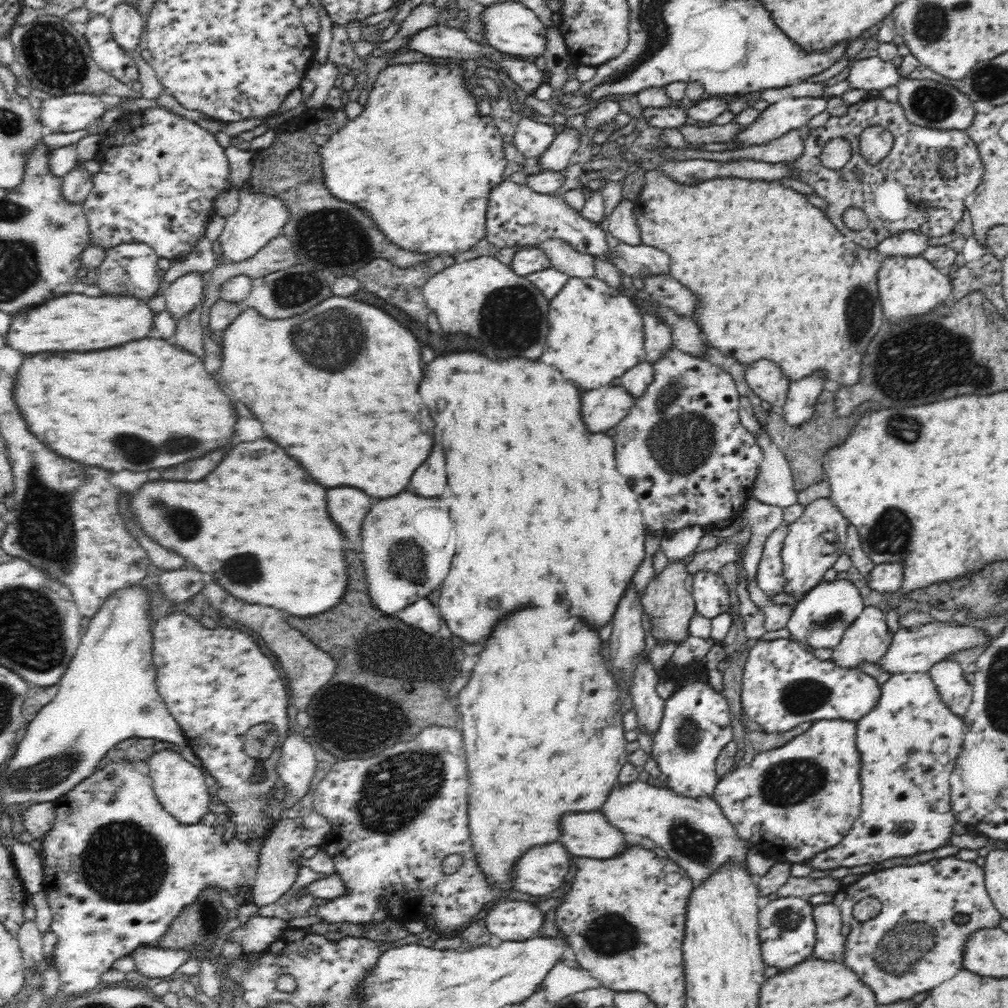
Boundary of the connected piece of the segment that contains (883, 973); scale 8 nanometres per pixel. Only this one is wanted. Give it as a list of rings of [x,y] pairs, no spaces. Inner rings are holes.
[[[958,854],[864,873],[860,880],[844,885],[834,893],[833,904],[840,909],[844,926],[850,928],[843,938],[842,961],[858,973],[860,980],[870,986],[882,1004],[910,998],[912,994],[930,990],[934,984],[946,980],[954,968],[963,966],[962,947],[967,934],[977,928],[996,927],[1003,918],[986,887],[986,867],[962,859]],[[868,897],[878,898],[882,902],[882,912],[870,922],[858,922],[853,917],[852,909],[860,900]]]

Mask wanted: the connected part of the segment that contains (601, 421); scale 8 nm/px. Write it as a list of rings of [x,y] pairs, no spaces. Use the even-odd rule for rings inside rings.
[[[608,386],[586,392],[586,422],[590,424],[590,430],[613,430],[630,412],[636,399],[623,386]]]

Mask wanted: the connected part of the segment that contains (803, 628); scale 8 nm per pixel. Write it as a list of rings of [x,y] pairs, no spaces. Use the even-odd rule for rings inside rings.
[[[822,579],[815,584],[806,594],[802,594],[799,601],[792,608],[787,628],[792,633],[792,639],[802,644],[816,647],[836,647],[842,640],[845,628],[862,614],[866,604],[862,598],[860,588],[852,580]]]

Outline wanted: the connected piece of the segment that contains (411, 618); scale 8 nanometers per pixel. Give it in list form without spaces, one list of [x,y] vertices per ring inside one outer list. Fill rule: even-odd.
[[[428,595],[418,597],[396,614],[406,623],[420,627],[426,632],[438,632],[443,618],[440,607],[434,604]]]

